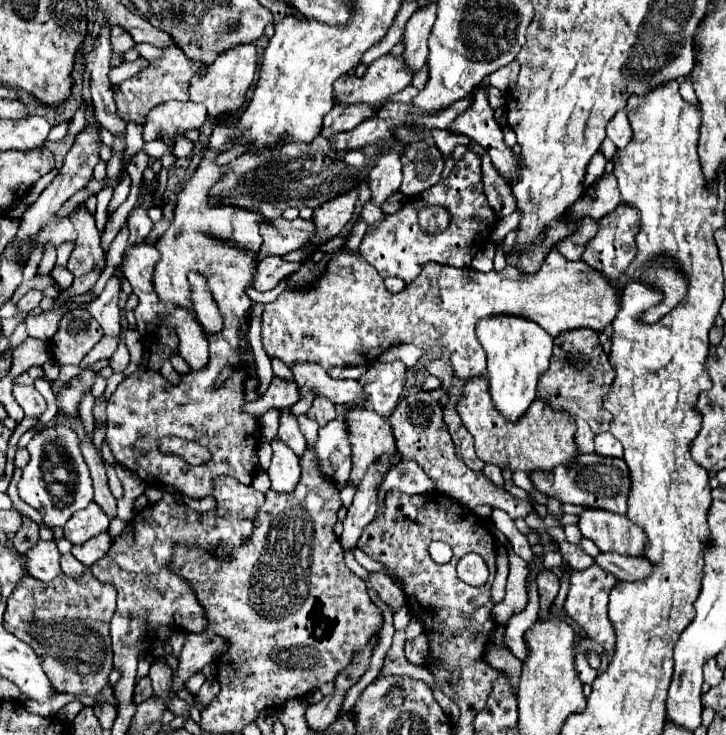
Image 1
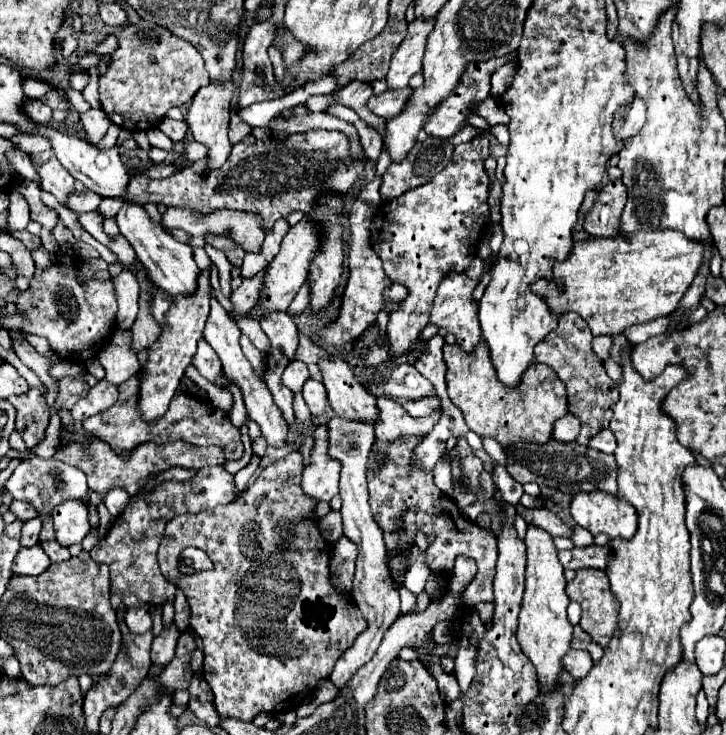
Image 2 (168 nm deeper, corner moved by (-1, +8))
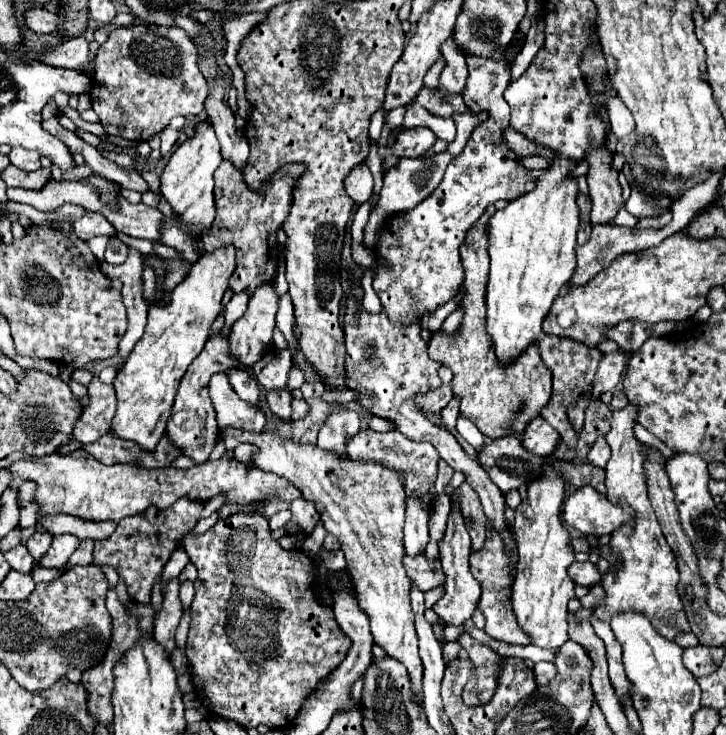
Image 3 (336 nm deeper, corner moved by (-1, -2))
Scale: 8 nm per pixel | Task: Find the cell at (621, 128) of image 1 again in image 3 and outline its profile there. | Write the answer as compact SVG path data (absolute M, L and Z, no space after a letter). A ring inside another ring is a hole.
M620 98L610 100L608 120L610 120L610 130L616 138L626 138L636 128L634 126L636 120L632 118L632 112L628 110L628 106L624 106L624 102L620 102Z

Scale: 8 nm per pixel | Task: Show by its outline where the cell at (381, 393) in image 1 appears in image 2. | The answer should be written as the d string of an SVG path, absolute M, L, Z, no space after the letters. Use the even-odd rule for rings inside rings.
M474 138L466 144L458 144L454 148L454 156L448 162L448 166L432 178L428 184L414 188L412 192L406 192L404 196L386 202L380 206L376 218L372 220L370 226L370 242L374 252L384 264L384 272L392 282L398 282L406 286L408 296L398 304L396 310L390 312L390 322L388 322L388 338L390 338L390 352L392 358L402 356L404 350L410 348L412 340L420 336L420 330L428 324L430 318L430 308L436 296L436 290L440 282L448 274L464 272L470 262L476 256L478 242L482 238L482 232L488 228L488 192L490 192L490 176L484 170L484 160L490 156L490 142L486 138Z

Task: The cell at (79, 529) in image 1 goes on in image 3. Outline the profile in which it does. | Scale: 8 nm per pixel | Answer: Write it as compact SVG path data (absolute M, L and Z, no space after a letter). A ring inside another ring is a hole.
M70 534L54 536L52 546L46 552L46 556L40 560L40 564L50 566L50 568L60 568L68 562L68 558L76 552L78 546L80 546L80 540L76 536L70 536Z

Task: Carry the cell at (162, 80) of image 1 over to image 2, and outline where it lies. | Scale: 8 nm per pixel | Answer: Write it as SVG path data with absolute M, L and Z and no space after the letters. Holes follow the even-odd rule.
M138 20L136 24L126 24L126 26L116 28L112 34L118 38L118 48L110 54L110 64L106 72L100 76L98 92L100 92L102 110L116 126L124 130L132 130L132 132L150 130L164 118L164 114L172 106L188 104L192 96L198 92L198 88L210 84L200 52L190 42L182 40L180 36L174 36L168 28L150 24L146 20Z

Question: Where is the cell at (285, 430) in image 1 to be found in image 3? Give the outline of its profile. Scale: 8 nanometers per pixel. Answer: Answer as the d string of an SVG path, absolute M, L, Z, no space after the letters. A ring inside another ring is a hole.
M270 348L264 358L260 358L252 372L258 380L258 384L264 390L282 390L288 386L288 370L292 366L292 354L290 350L278 350Z

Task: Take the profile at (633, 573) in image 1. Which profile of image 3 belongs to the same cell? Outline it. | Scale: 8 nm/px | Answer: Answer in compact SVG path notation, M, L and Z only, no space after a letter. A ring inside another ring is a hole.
M590 560L588 562L572 562L572 566L568 568L568 574L580 586L592 586L592 584L598 584L602 580L598 566L592 564Z

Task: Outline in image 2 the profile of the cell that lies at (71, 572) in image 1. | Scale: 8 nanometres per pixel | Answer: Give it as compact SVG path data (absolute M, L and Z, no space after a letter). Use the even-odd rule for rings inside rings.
M48 540L48 542L40 542L42 550L48 554L48 558L52 562L64 562L70 558L70 552L66 548L60 548L60 544L56 544L56 540Z

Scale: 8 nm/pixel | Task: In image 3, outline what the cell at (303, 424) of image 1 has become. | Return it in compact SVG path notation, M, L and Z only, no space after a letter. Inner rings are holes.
M288 388L280 390L280 392L276 392L276 390L266 392L266 404L268 404L270 412L276 414L276 416L280 416L282 420L290 420L292 418L292 406L290 406L290 402L292 402L292 396L290 396Z

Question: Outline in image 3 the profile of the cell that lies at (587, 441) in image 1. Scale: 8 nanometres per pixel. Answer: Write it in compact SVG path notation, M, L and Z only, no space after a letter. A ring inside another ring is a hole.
M544 418L532 420L522 434L524 448L528 448L534 454L542 454L542 456L552 454L560 442L562 442L560 434Z

